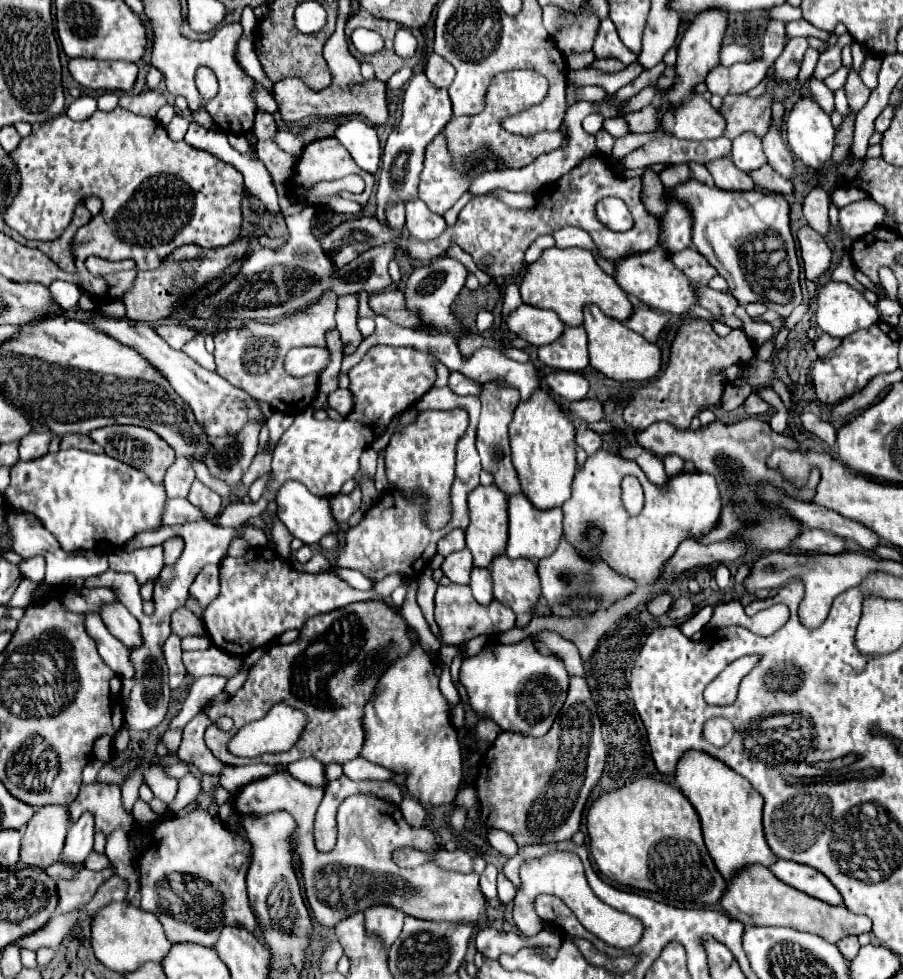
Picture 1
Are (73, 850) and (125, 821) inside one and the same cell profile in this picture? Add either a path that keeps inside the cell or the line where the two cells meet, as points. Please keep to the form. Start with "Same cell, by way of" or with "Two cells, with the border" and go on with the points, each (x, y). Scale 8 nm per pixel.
Two cells, with the border (71, 822), (77, 821), (77, 818), (80, 818), (85, 812), (91, 811), (94, 814), (95, 830)

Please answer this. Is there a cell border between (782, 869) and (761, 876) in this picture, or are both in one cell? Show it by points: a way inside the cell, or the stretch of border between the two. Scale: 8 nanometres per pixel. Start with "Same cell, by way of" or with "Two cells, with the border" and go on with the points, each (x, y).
Two cells, with the border (770, 868), (770, 871), (781, 882), (795, 887), (798, 891), (810, 897), (815, 897), (828, 905), (840, 906), (843, 904)

